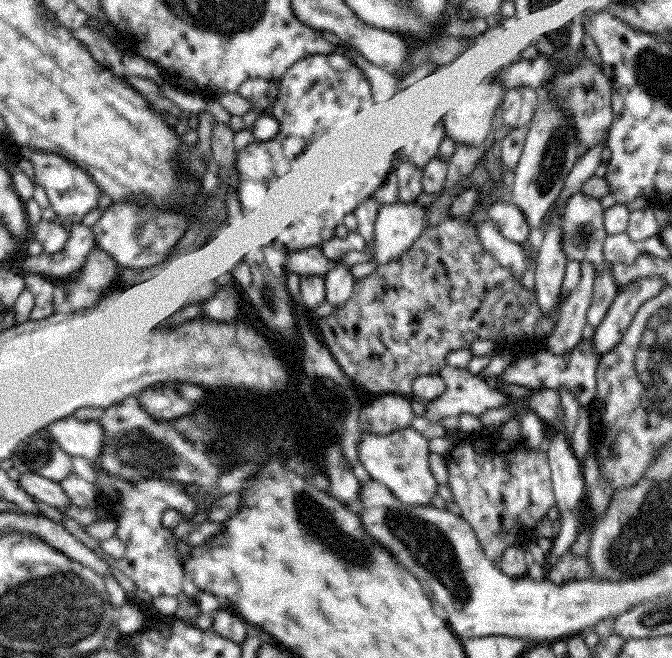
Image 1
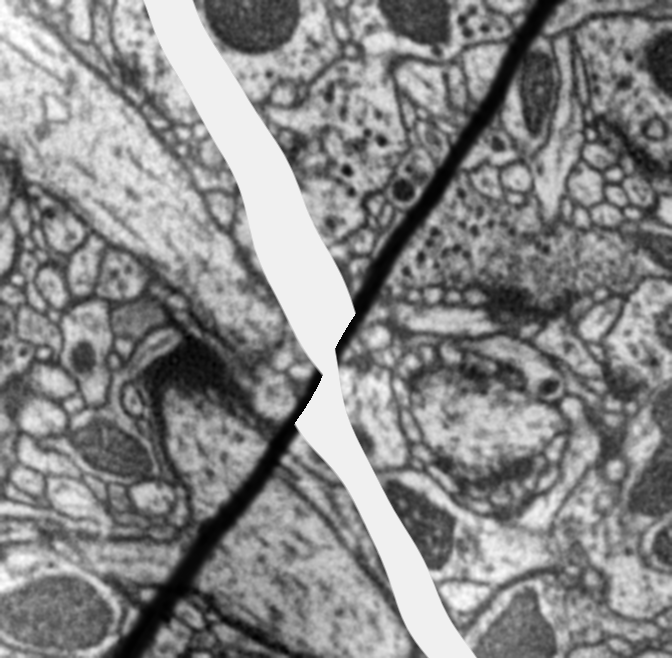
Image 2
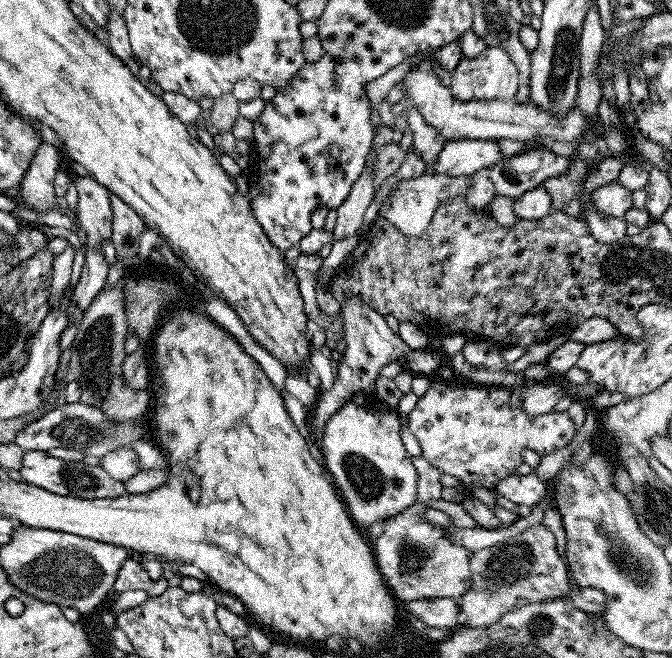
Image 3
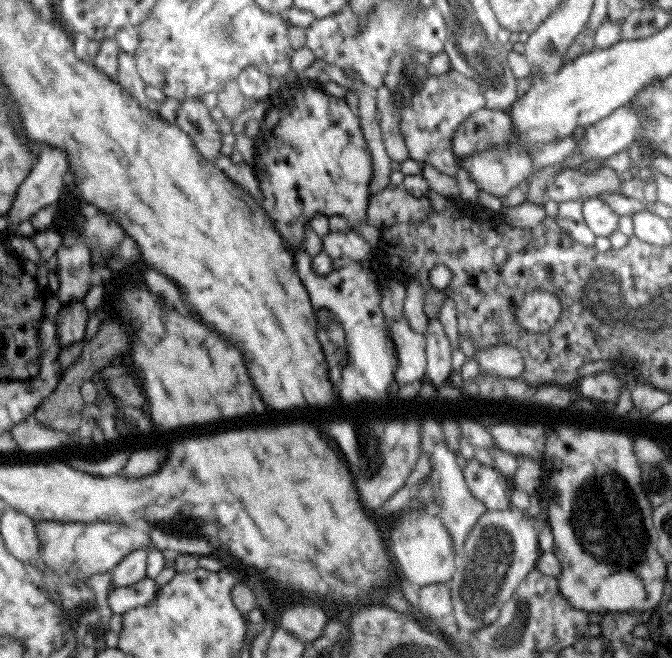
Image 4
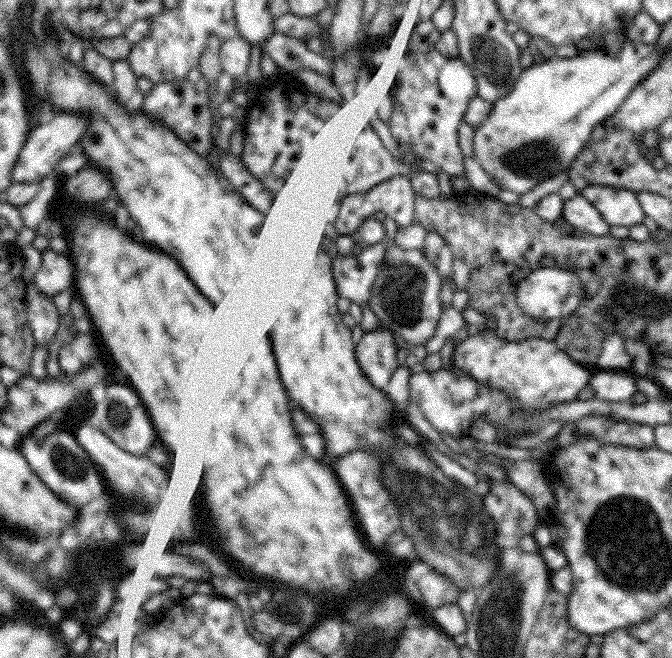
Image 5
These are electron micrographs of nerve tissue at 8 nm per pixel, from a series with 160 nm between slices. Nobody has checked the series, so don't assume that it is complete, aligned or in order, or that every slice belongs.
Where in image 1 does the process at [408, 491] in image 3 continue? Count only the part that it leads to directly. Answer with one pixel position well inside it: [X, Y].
[398, 462]

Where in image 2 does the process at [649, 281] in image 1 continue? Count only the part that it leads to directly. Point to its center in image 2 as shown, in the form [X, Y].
[589, 329]

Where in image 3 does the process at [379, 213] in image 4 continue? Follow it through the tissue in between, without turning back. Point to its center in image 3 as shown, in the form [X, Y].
[412, 203]

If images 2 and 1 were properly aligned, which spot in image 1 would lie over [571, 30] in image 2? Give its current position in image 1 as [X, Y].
[603, 62]

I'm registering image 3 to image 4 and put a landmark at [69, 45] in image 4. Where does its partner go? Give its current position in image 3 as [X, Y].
[65, 20]

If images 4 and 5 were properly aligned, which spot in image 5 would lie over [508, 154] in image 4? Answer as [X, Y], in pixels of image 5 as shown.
[517, 144]

